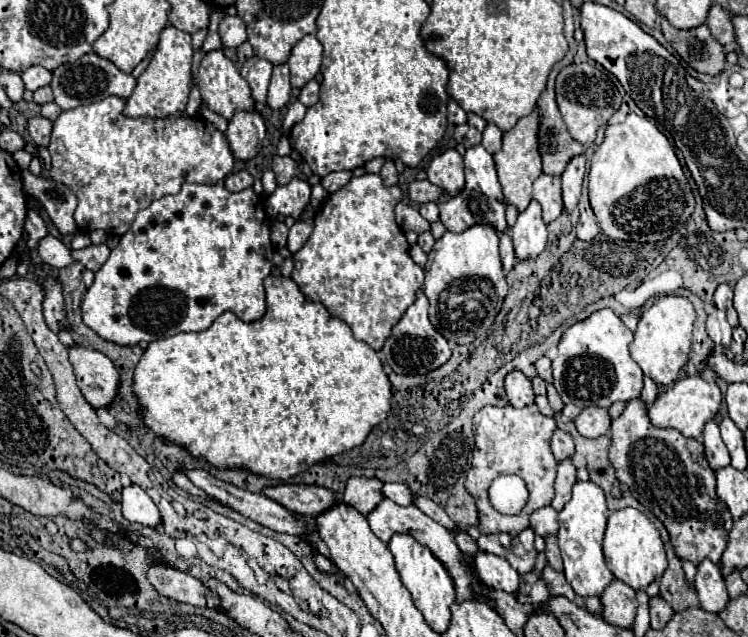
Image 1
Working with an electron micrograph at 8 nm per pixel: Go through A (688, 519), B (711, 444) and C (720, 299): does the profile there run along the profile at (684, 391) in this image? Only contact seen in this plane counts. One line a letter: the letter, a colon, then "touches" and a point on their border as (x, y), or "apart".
A: touches (668, 427)
B: touches (703, 427)
C: apart

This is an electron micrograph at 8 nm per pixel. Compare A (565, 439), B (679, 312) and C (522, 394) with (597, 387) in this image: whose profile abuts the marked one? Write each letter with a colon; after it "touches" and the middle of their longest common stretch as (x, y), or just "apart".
A: apart
B: touches (633, 358)
C: apart

